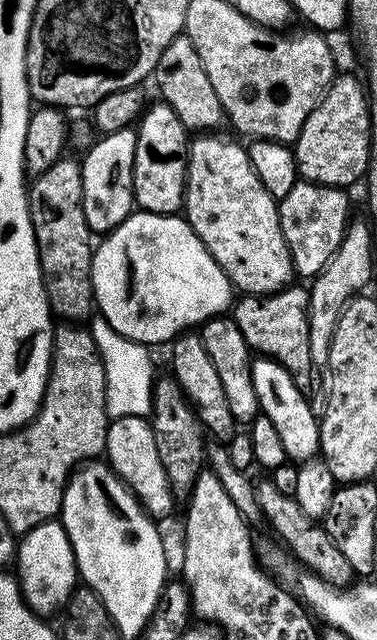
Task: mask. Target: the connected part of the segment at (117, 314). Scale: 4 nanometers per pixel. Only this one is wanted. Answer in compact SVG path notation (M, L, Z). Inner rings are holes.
M137 210L101 239L104 240L95 246L92 255L93 300L99 314L122 337L143 345L167 344L181 333L195 328L192 327L195 323L203 325L229 310L234 299L234 288L228 272L216 264L206 245L188 224L187 218L179 214L155 215Z

